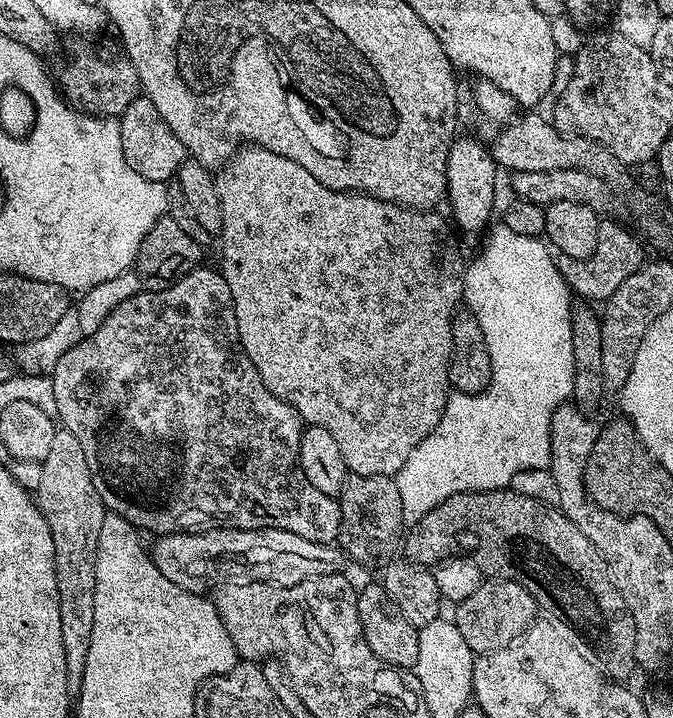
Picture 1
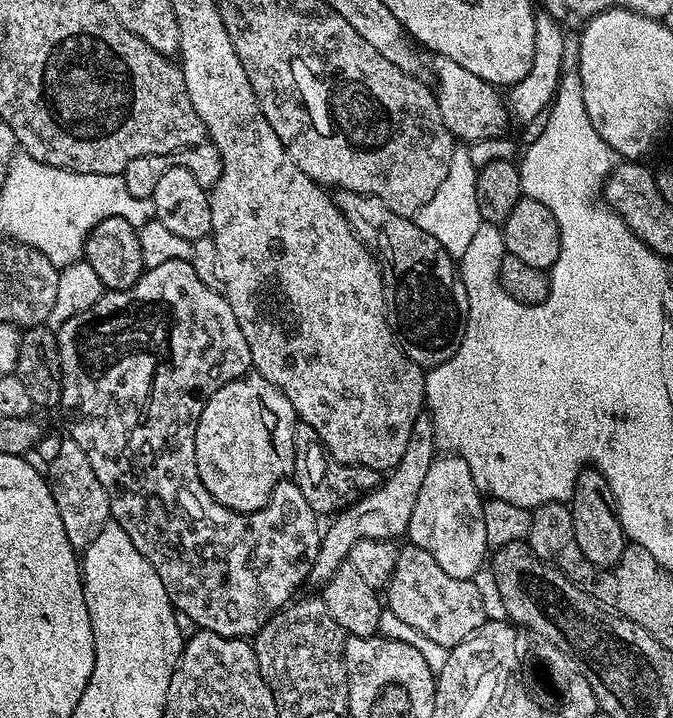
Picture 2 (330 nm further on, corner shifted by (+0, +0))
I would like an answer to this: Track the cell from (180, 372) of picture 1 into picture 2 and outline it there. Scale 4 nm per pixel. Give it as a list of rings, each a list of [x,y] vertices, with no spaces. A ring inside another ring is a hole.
[[[191,259],[164,260],[161,264],[149,267],[134,282],[134,286],[123,290],[108,290],[90,310],[82,310],[82,314],[74,314],[66,323],[59,325],[60,341],[60,377],[64,380],[64,388],[60,392],[59,407],[64,408],[64,416],[68,419],[70,439],[82,446],[90,458],[98,480],[108,491],[108,501],[112,507],[111,519],[120,525],[126,534],[130,534],[130,542],[138,546],[138,550],[154,566],[158,578],[162,578],[162,586],[166,586],[166,594],[172,599],[172,607],[181,617],[189,616],[196,623],[197,629],[223,636],[252,638],[259,632],[262,625],[281,608],[285,607],[297,595],[300,587],[305,587],[310,570],[320,553],[320,537],[322,524],[318,514],[306,502],[300,487],[295,482],[281,482],[272,491],[272,497],[257,512],[237,512],[220,503],[216,497],[206,490],[198,474],[196,461],[196,427],[202,414],[204,404],[216,393],[223,384],[229,384],[239,376],[249,375],[252,368],[250,346],[246,346],[246,337],[242,335],[242,326],[238,326],[238,318],[234,318],[234,310],[228,305],[227,296],[215,288],[208,288],[202,278],[194,270]]]

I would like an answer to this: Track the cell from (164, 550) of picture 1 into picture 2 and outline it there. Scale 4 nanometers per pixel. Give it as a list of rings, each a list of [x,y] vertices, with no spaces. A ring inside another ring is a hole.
[[[422,414],[414,422],[414,430],[410,434],[410,442],[406,442],[406,450],[402,458],[395,468],[387,473],[383,483],[367,496],[357,500],[355,504],[348,505],[331,521],[333,524],[329,528],[327,525],[323,529],[320,537],[320,553],[310,570],[307,583],[317,586],[327,584],[328,579],[346,563],[350,550],[356,542],[396,540],[400,536],[403,537],[410,526],[410,514],[414,514],[414,502],[418,498],[418,490],[422,490],[422,482],[437,455],[434,422],[431,416]]]

